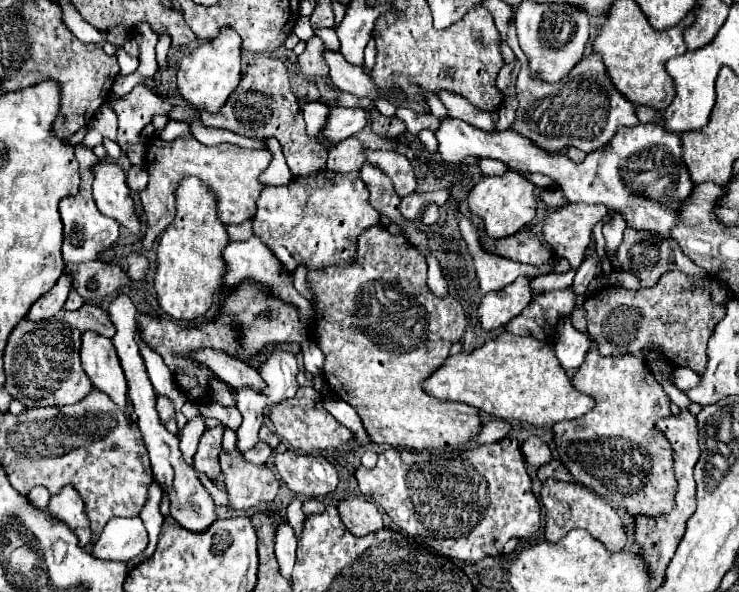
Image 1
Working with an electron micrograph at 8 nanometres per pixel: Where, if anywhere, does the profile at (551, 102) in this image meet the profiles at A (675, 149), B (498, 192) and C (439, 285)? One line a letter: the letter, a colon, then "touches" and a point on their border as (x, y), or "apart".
A: touches (534, 143)
B: apart
C: apart

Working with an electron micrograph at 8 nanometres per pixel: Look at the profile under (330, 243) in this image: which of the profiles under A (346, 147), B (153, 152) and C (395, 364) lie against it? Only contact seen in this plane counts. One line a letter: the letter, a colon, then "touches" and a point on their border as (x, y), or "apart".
A: touches (341, 172)
B: touches (256, 204)
C: touches (356, 252)

